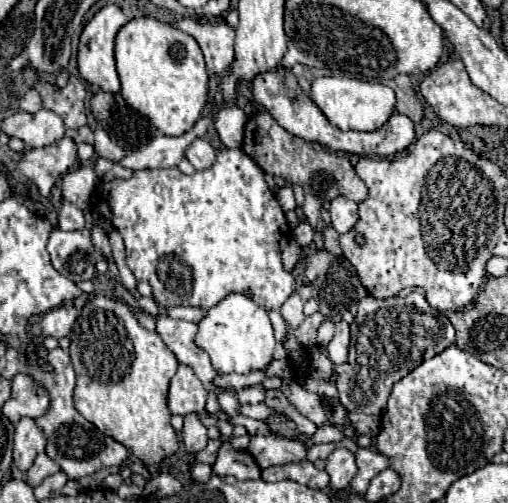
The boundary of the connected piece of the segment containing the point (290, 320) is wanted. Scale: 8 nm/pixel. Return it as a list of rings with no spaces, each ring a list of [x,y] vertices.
[[[293,293],[281,307],[281,315],[287,321],[289,327],[297,327],[299,323],[303,323],[305,315],[303,315],[303,301],[299,299],[297,293]]]

